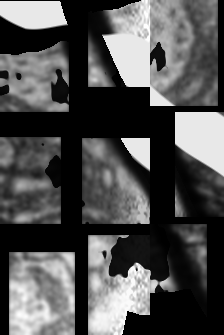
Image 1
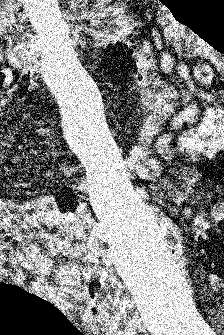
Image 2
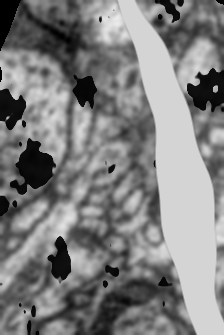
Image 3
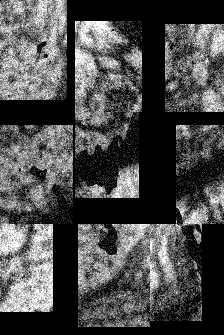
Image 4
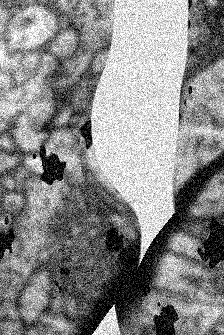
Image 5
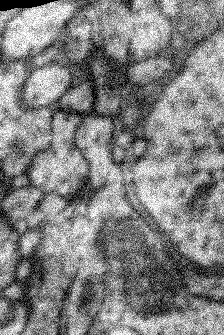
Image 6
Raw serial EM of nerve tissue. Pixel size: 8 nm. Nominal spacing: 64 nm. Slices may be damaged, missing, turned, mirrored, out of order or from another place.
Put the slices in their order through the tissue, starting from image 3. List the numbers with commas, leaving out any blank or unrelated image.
3, 1, 4, 6, 5, 2

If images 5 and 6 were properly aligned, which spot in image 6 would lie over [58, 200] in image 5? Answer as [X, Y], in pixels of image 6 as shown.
[75, 233]

